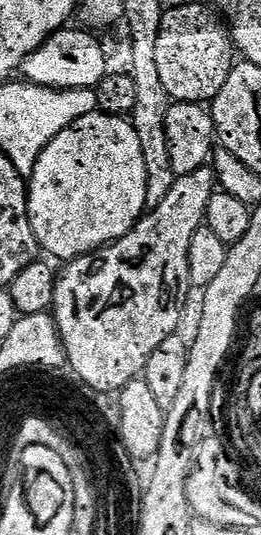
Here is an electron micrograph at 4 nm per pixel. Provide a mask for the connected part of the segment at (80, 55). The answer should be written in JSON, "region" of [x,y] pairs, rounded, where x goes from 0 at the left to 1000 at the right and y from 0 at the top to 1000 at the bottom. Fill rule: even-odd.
{"region":[[[230,54],[153,84],[111,108],[88,116],[80,140],[111,155],[146,161],[211,163],[218,168],[310,168],[318,164],[375,164],[418,138],[410,103],[395,88],[360,73],[352,60],[257,58]]]}

